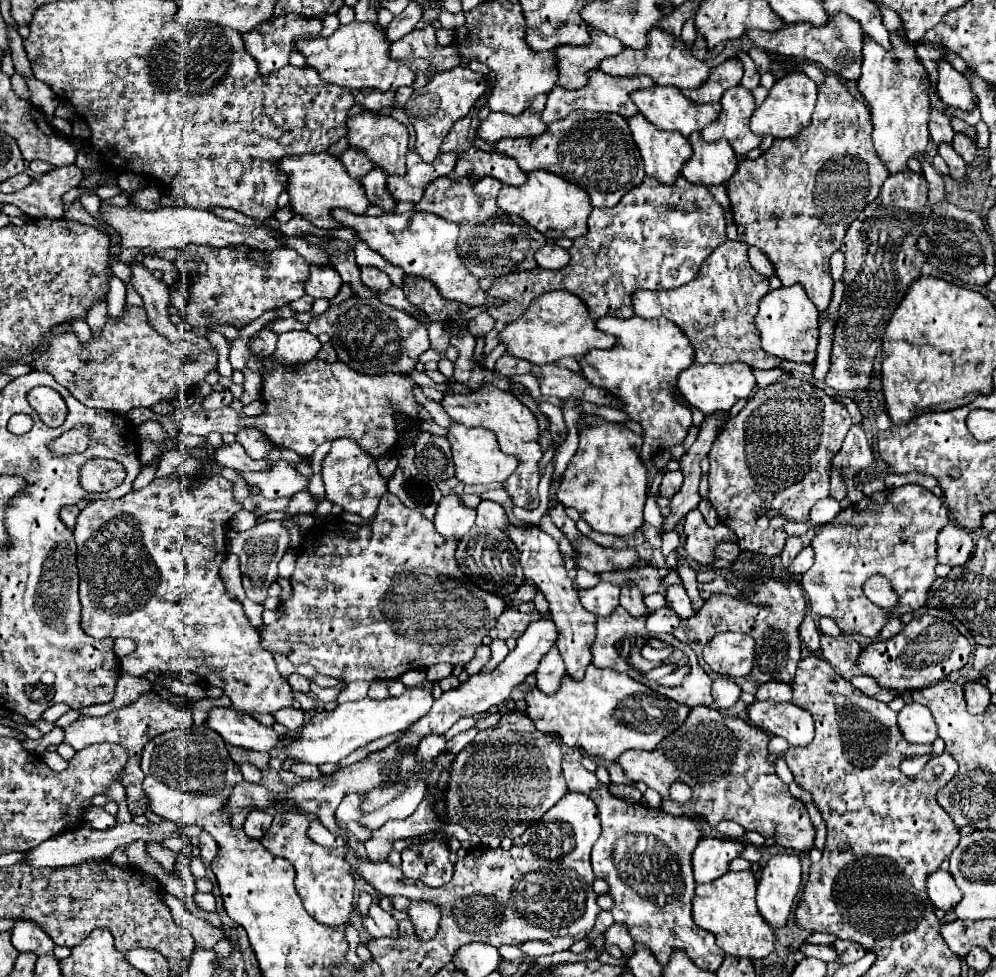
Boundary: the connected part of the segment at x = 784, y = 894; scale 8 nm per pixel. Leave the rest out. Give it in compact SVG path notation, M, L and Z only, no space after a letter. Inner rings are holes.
M776 853L768 859L758 879L756 903L762 917L774 927L782 927L790 915L794 897L802 883L802 865L796 853Z

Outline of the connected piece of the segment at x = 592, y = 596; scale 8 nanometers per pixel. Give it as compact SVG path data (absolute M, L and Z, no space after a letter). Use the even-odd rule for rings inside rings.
M602 581L592 589L582 589L580 603L594 615L608 615L618 607L618 595L620 595L618 585Z

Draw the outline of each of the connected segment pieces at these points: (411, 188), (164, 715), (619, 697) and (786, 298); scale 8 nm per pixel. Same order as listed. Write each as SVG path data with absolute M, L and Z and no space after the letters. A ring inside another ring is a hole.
M408 151L406 175L402 175L402 177L390 175L388 177L388 191L398 201L418 203L422 199L424 187L430 181L434 181L436 177L448 175L454 169L456 161L458 161L456 153L440 153L440 157L436 157L436 161L426 163L420 159L420 155L416 151Z
M150 691L140 695L134 703L122 707L122 709L114 709L108 715L102 717L82 717L76 723L68 725L64 729L64 743L74 747L76 751L94 745L94 743L114 743L114 745L122 745L128 751L128 763L126 769L120 773L120 781L126 787L126 795L128 795L128 809L132 815L140 815L146 813L144 809L144 791L140 789L144 773L140 771L140 757L142 757L142 749L144 745L166 731L172 729L190 729L194 725L192 721L192 713L188 709L178 709L174 705L170 705L166 699L162 699L158 693Z
M588 665L582 681L572 681L572 677L564 675L554 695L532 689L526 701L526 713L532 717L536 729L556 733L566 747L582 747L590 757L606 761L616 761L626 749L654 751L666 737L666 729L678 729L690 713L688 705L676 703L624 673L596 669L594 665Z
M802 285L780 287L766 293L760 299L760 311L756 315L756 327L760 329L762 349L794 363L814 363L818 345L818 313Z

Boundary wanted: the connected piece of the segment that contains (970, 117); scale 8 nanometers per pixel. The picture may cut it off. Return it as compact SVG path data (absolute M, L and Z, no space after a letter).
M974 107L972 111L960 111L960 109L948 109L946 115L956 115L956 117L962 117L968 125L976 125L980 121L980 111L978 107Z

